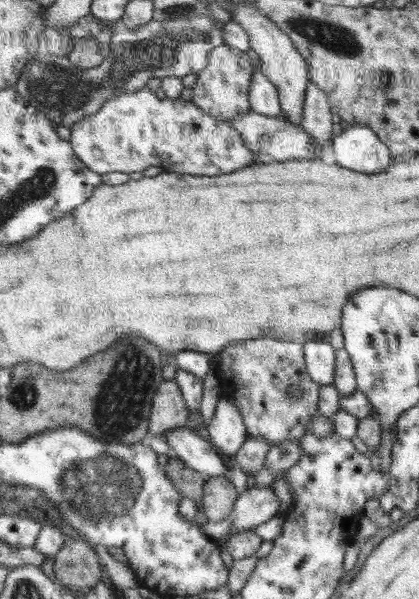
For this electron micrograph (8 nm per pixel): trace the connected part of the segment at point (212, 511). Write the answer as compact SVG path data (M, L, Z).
M230 476L207 478L203 487L205 516L213 522L229 518L238 495Z

